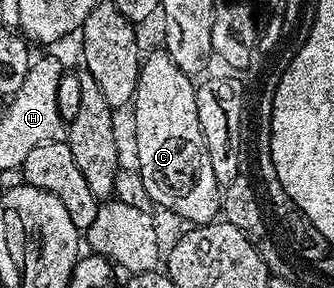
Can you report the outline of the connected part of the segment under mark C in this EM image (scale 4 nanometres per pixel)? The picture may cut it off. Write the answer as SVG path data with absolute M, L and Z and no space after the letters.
M159 49L139 64L139 84L135 90L135 159L139 162L137 172L145 185L145 191L156 208L171 210L184 224L210 223L221 211L221 184L213 177L213 165L209 162L209 149L201 133L197 117L196 84L169 57L166 50Z

